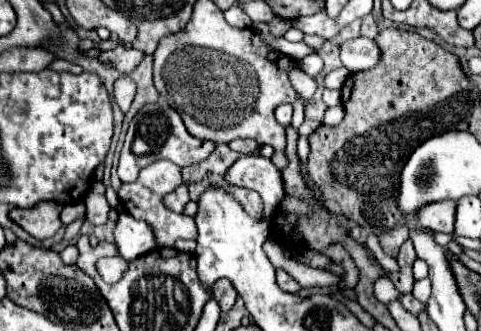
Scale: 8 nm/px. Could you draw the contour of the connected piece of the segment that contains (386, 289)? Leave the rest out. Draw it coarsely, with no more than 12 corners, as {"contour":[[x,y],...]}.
{"contour":[[390,279],[374,283],[374,295],[384,305],[400,297]]}

